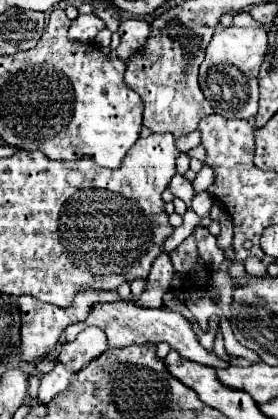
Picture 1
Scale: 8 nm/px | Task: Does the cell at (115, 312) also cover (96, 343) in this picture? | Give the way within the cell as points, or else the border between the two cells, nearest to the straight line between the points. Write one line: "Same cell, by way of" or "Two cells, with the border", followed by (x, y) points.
Two cells, with the border (63, 341), (71, 343), (76, 340), (76, 337), (84, 329), (94, 326), (100, 327), (104, 331), (109, 348)

